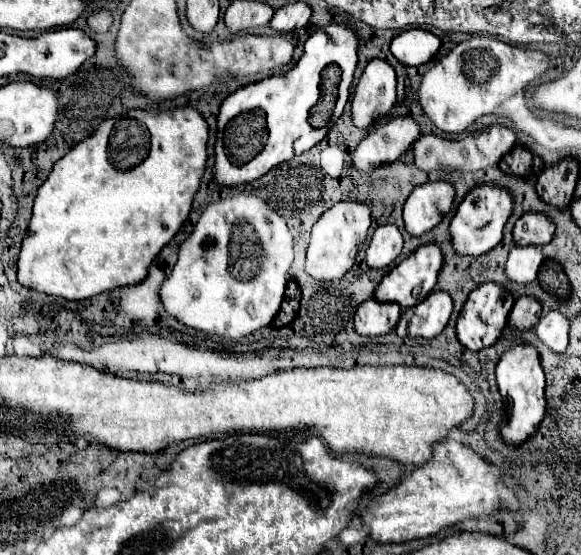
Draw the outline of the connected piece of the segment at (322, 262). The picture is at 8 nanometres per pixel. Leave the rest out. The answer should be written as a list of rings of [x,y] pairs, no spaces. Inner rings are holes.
[[[339,202],[333,208],[329,208],[313,226],[311,242],[307,246],[307,260],[305,260],[305,272],[321,282],[329,280],[341,280],[351,264],[355,262],[355,256],[359,252],[359,244],[365,240],[367,230],[371,226],[371,212],[365,204],[359,202]]]

